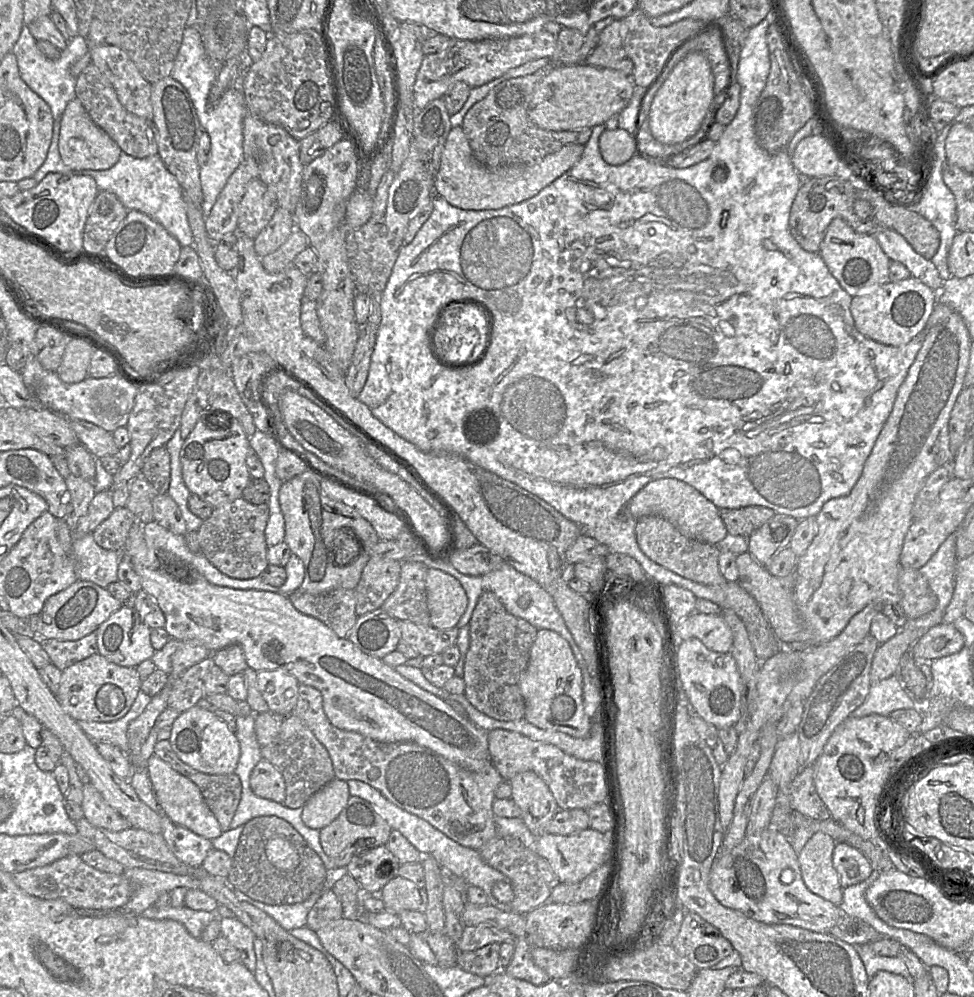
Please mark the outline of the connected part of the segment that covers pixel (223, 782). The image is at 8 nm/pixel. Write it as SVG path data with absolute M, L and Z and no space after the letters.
M169 740L158 741L154 755L168 763L172 769L191 780L200 790L210 811L218 820L221 830L230 830L242 794L242 783L235 774L206 774L199 772L178 758Z

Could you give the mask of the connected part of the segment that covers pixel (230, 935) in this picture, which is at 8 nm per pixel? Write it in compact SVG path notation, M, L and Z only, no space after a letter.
M221 918L221 933L241 953L241 963L253 973L256 970L254 940L256 935L238 918Z

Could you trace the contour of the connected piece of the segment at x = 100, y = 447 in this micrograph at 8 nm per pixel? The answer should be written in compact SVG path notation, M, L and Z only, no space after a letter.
M69 419L69 424L79 442L96 457L115 455L120 449L114 442L113 434L95 424L76 419Z

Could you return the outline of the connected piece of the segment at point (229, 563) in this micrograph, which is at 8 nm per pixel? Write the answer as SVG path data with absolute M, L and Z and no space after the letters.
M243 497L215 507L211 516L203 521L197 530L200 552L223 574L236 579L250 579L261 575L268 566L265 528L270 510L267 503L252 504Z

